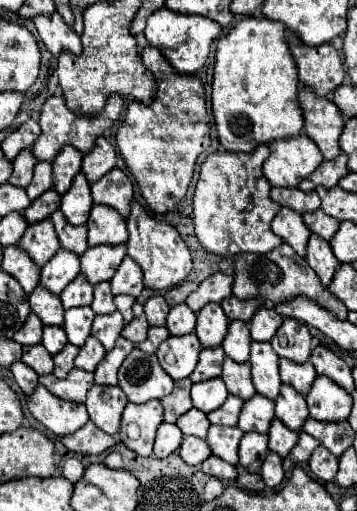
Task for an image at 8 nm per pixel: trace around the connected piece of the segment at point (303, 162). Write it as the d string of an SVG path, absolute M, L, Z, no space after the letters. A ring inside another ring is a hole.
M300 134L288 140L274 140L262 170L272 186L296 188L322 164L322 160L318 146L308 136Z

